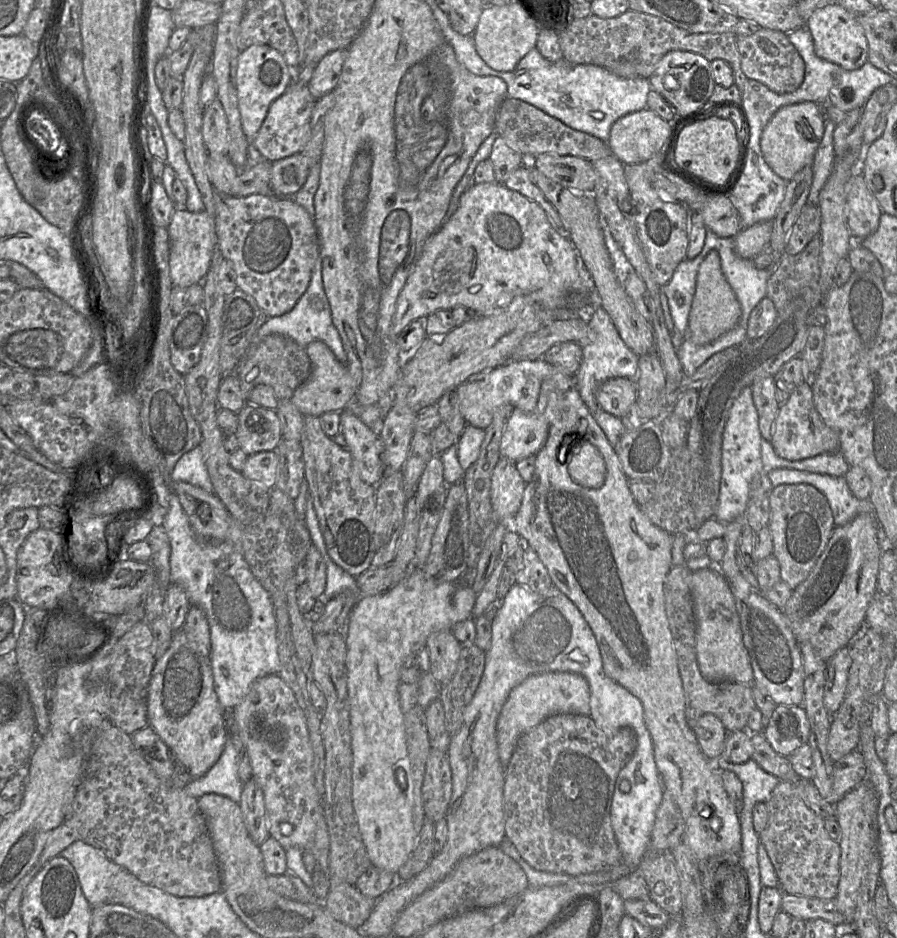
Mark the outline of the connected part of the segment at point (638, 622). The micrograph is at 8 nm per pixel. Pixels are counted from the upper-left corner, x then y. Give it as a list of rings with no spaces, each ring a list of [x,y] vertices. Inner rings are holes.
[[[542,358],[508,361],[501,366],[472,374],[456,388],[460,412],[467,424],[481,429],[491,424],[495,411],[503,405],[536,412],[544,381],[552,382],[550,392],[557,394],[559,405],[541,405],[540,414],[548,423],[548,438],[535,455],[533,477],[526,483],[521,506],[510,527],[516,530],[524,544],[535,550],[553,585],[577,606],[588,622],[596,637],[606,676],[628,689],[641,701],[663,790],[670,792],[684,818],[681,843],[691,850],[700,863],[724,853],[734,853],[740,857],[742,832],[739,813],[724,788],[720,770],[715,761],[703,753],[685,715],[685,696],[666,615],[663,590],[665,579],[673,567],[671,553],[675,535],[654,525],[635,501],[615,447],[580,396],[574,375],[565,374]],[[580,438],[590,440],[605,460],[606,478],[600,488],[582,487],[569,475],[566,457],[575,441]]]

